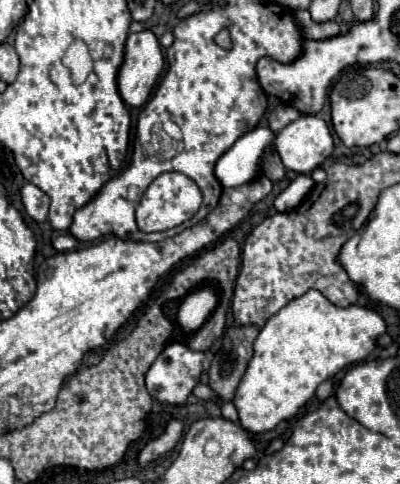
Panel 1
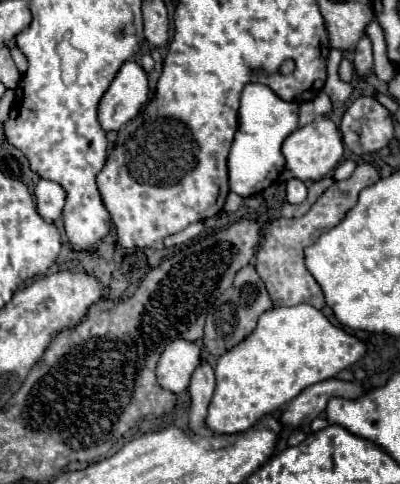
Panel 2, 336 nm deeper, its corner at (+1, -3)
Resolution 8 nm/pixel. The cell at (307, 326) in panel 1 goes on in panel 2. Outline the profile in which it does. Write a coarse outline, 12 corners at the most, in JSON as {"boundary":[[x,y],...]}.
{"boundary":[[308,303],[218,359],[206,427],[244,433],[364,341]]}

